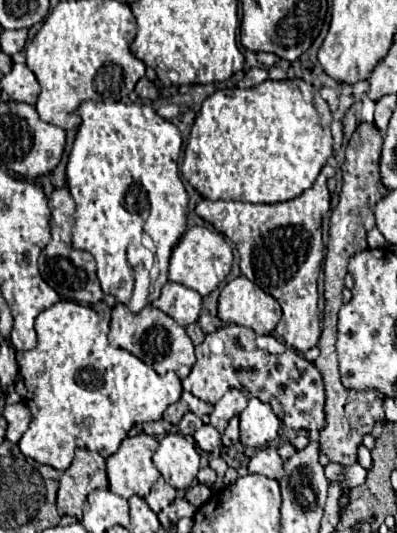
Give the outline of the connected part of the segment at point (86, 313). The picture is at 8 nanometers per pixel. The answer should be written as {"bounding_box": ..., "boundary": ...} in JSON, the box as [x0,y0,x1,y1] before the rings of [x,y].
{"bounding_box":[17,300,183,470],"boundary":[[[61,300],[55,306],[43,310],[35,320],[35,332],[37,346],[33,350],[17,352],[19,376],[27,388],[25,404],[31,410],[31,424],[19,440],[19,448],[25,456],[43,466],[51,466],[55,470],[69,468],[75,448],[95,450],[103,458],[109,458],[119,450],[121,440],[127,436],[133,424],[161,420],[161,414],[167,410],[167,406],[181,398],[183,388],[175,372],[159,376],[151,366],[141,362],[131,352],[109,346],[109,320],[83,304]]]}

